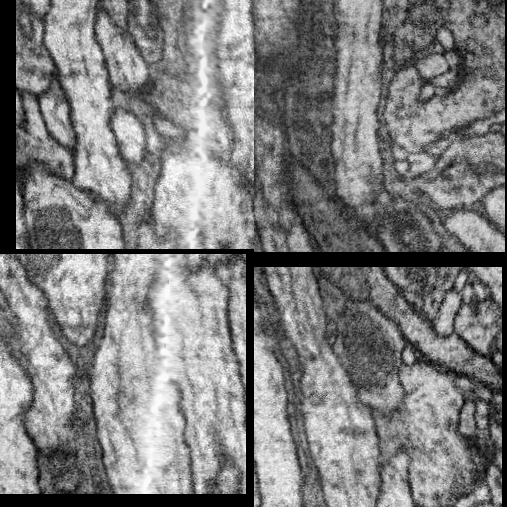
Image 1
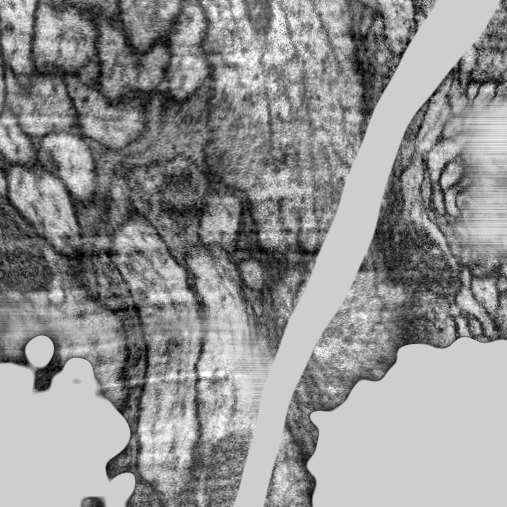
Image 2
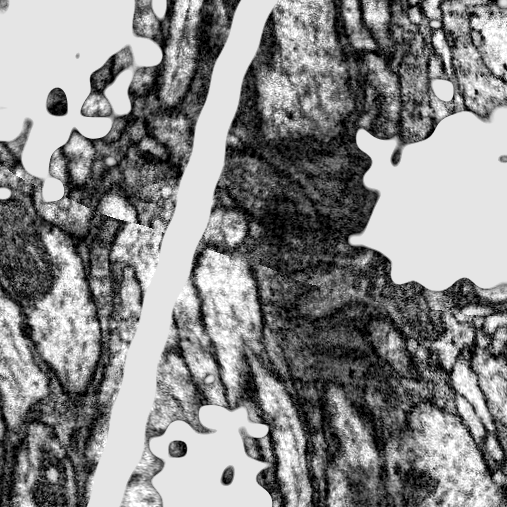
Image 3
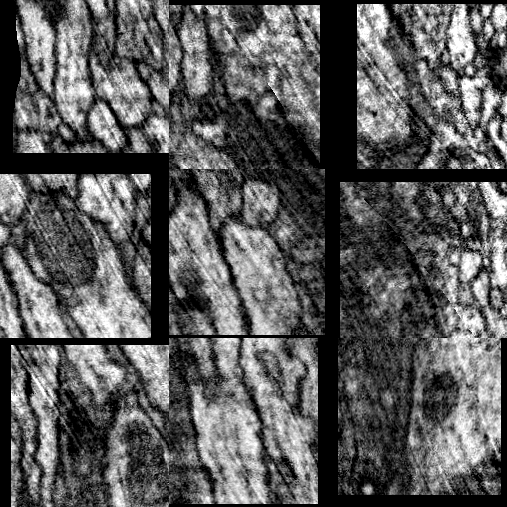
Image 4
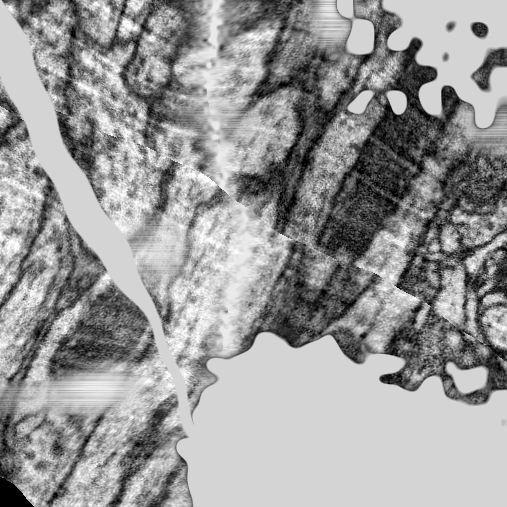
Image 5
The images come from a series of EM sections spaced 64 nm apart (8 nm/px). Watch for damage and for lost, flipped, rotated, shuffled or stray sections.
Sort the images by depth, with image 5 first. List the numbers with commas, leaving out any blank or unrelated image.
5, 1, 3, 4, 2

